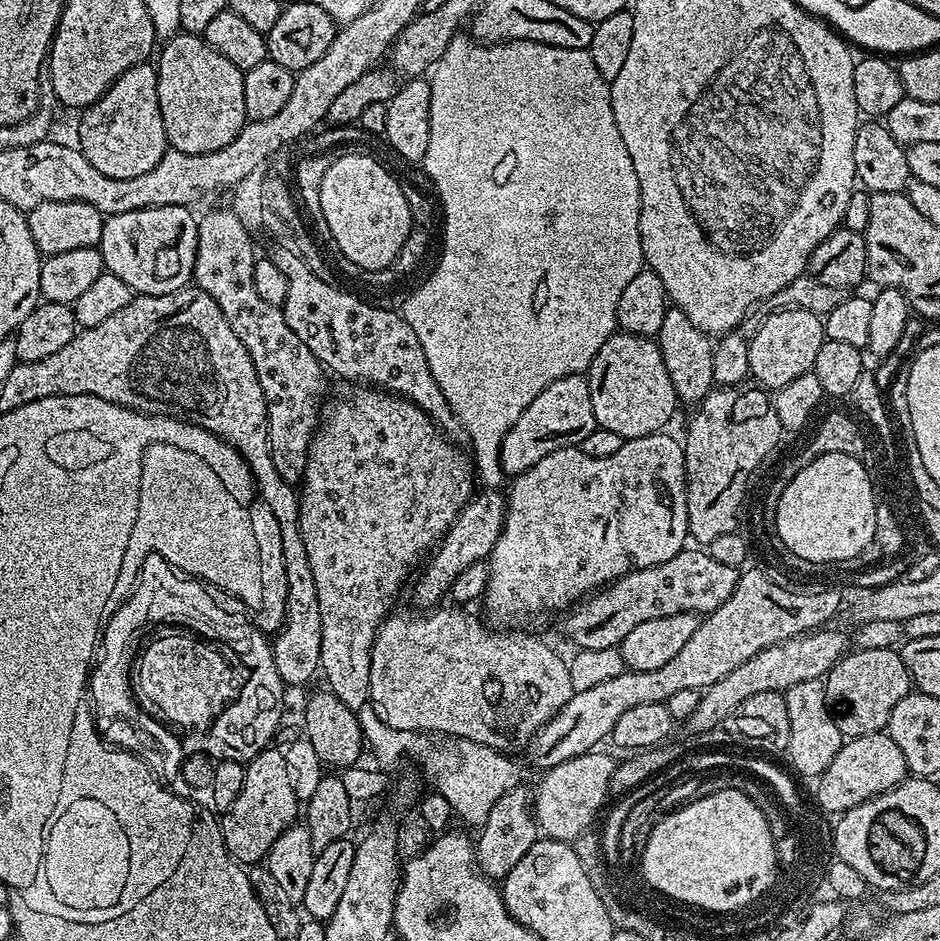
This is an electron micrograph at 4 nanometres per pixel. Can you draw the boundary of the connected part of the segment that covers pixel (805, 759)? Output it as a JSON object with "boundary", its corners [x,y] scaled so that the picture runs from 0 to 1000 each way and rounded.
{"boundary":[[[876,723],[849,725],[849,729],[840,729],[838,735],[833,736],[836,746],[836,759],[840,759],[840,789],[836,796],[836,803],[843,807],[843,812],[855,825],[871,827],[887,810],[887,801],[899,789],[899,782],[891,776],[885,757],[881,752],[881,743]]]}

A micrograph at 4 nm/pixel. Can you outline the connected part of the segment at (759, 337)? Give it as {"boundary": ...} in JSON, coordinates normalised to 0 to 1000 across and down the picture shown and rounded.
{"boundary":[[[837,327],[819,334],[815,342],[806,346],[806,355],[799,357],[796,362],[799,403],[814,414],[824,414],[836,410],[836,406],[845,406],[845,402],[864,394],[878,360],[876,339],[862,334],[862,329]]]}

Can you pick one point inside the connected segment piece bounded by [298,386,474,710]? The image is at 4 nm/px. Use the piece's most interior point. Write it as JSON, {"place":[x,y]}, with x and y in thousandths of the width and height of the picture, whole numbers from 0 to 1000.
{"place":[406,515]}

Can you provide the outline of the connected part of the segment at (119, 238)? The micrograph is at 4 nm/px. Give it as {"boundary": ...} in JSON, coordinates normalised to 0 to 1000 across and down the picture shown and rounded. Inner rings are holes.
{"boundary":[[[195,217],[138,223],[112,233],[104,260],[113,288],[130,295],[150,315],[181,312],[204,298],[209,273],[210,231]]]}

